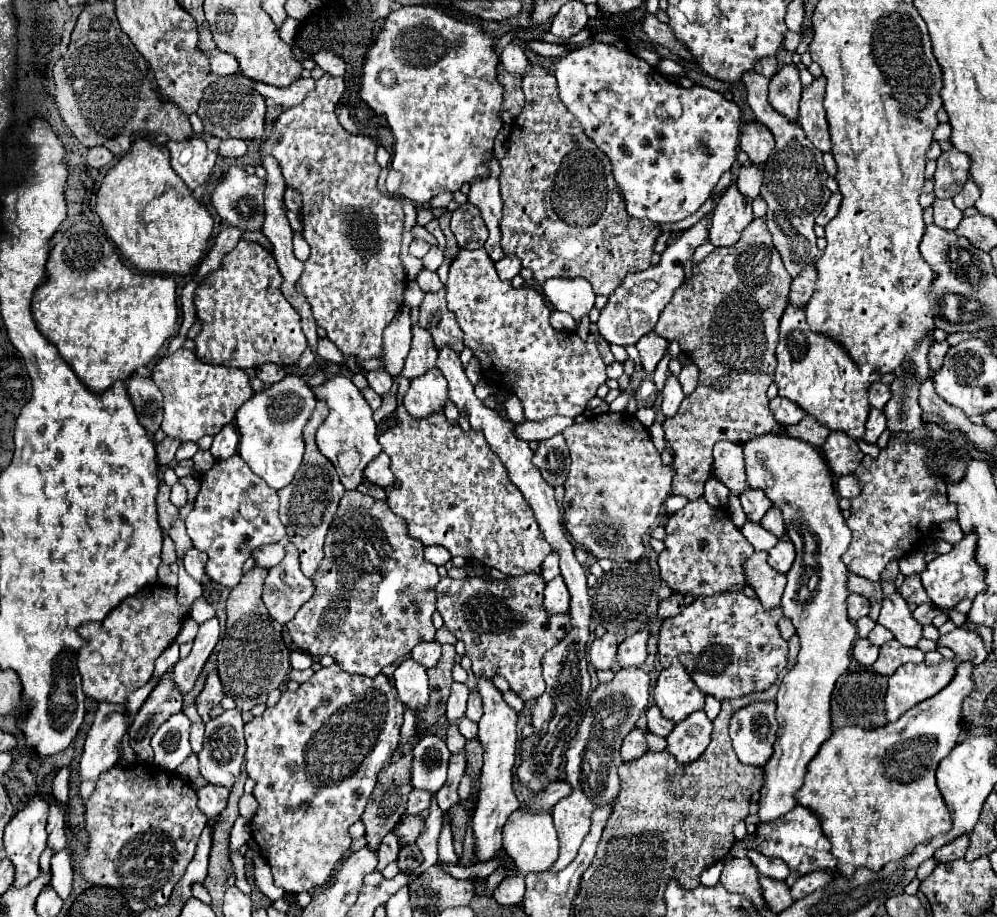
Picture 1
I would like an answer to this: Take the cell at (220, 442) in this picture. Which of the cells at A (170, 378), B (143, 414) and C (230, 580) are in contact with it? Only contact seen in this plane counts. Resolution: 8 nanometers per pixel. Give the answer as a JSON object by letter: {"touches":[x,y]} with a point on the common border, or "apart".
{"A":{"touches":[223,428]},"B":"apart","C":{"touches":[228,457]}}

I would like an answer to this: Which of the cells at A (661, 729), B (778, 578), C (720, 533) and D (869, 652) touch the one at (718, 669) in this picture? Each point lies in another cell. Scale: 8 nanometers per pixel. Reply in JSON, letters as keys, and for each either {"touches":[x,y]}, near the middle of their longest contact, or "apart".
{"A":"apart","B":{"touches":[763,605]},"C":{"touches":[711,594]},"D":"apart"}

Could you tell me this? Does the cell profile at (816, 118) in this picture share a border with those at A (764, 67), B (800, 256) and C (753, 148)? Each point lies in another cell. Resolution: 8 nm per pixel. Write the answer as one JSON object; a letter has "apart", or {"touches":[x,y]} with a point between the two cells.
{"A":"apart","B":{"touches":[808,137]},"C":"apart"}

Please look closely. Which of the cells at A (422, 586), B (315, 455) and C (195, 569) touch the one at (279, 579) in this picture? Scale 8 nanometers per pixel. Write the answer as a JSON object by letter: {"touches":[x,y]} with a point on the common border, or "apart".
{"A":{"touches":[304,603]},"B":{"touches":[299,560]},"C":"apart"}

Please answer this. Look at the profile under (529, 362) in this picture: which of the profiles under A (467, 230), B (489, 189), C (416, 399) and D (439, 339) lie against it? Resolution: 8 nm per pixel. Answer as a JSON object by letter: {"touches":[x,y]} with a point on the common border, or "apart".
{"A":{"touches":[471,249]},"B":{"touches":[488,255]},"C":"apart","D":{"touches":[449,308]}}

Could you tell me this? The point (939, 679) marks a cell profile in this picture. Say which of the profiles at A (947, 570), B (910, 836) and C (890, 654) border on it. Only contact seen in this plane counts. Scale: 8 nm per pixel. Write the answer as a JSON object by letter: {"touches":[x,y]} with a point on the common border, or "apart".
{"A":"apart","B":{"touches":[925,698]},"C":{"touches":[905,664]}}

